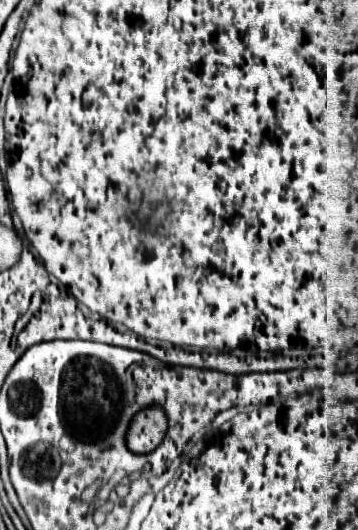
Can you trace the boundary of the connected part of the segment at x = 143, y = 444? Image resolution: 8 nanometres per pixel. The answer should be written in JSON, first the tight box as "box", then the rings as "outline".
{"box":[125,406,167,454],"outline":[[[147,406],[133,416],[125,434],[125,442],[133,454],[149,454],[163,442],[165,432],[167,432],[165,410],[161,410],[161,406],[153,408]]]}

